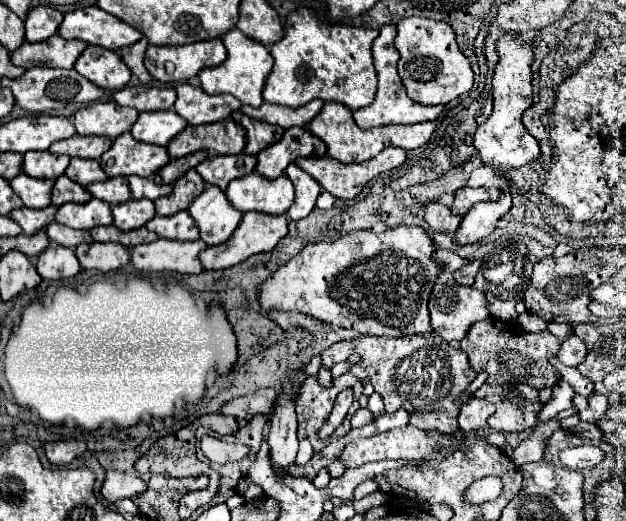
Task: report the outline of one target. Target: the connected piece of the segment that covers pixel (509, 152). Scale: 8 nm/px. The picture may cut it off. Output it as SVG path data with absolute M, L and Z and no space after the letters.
M503 34L499 40L499 62L493 74L493 112L489 120L477 128L473 146L479 152L479 158L499 170L501 176L507 176L507 170L521 168L539 158L541 150L537 140L525 130L521 116L531 106L531 62L533 62L533 42L519 42L517 34Z

